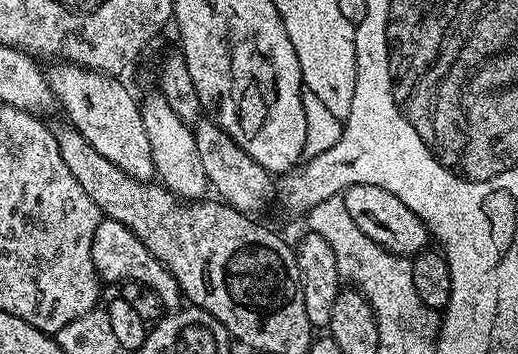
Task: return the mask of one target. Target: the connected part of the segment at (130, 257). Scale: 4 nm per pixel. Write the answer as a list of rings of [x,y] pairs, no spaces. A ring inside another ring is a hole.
[[[100,219],[98,230],[94,230],[92,257],[96,275],[105,285],[116,283],[119,285],[124,281],[137,280],[140,284],[150,286],[150,290],[154,290],[158,298],[162,298],[165,309],[175,310],[181,307],[182,293],[174,274],[170,274],[170,270],[166,270],[166,266],[162,266],[162,262],[158,262],[158,258],[154,258],[154,254],[150,254],[150,250],[142,246],[138,237],[126,226],[122,226],[122,222]]]

